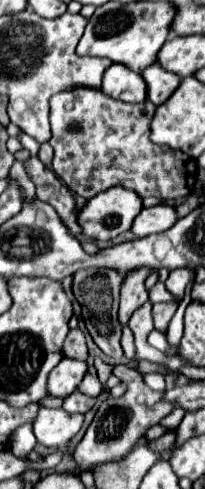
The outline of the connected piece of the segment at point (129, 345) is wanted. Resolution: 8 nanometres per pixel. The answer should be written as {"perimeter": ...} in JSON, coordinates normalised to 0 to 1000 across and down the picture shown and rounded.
{"perimeter":[[[605,667],[605,679],[595,679],[595,716],[605,716],[605,728],[644,740],[654,724],[663,724],[663,712],[654,712],[654,683],[644,683],[634,667]]]}

